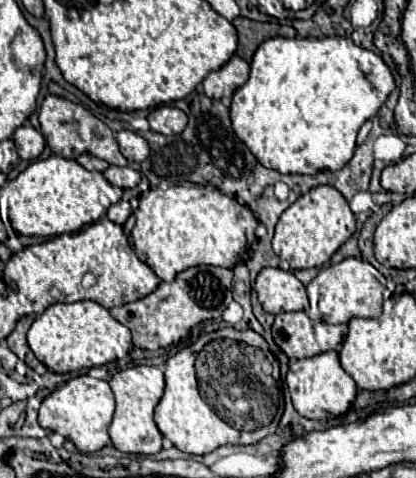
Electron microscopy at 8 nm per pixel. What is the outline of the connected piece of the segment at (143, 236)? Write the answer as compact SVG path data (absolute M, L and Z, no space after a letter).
M196 183L149 191L141 197L133 217L133 249L161 281L173 281L179 271L197 265L235 267L239 253L248 247L247 231L258 226L251 209L239 205L234 197L224 195L214 185Z

